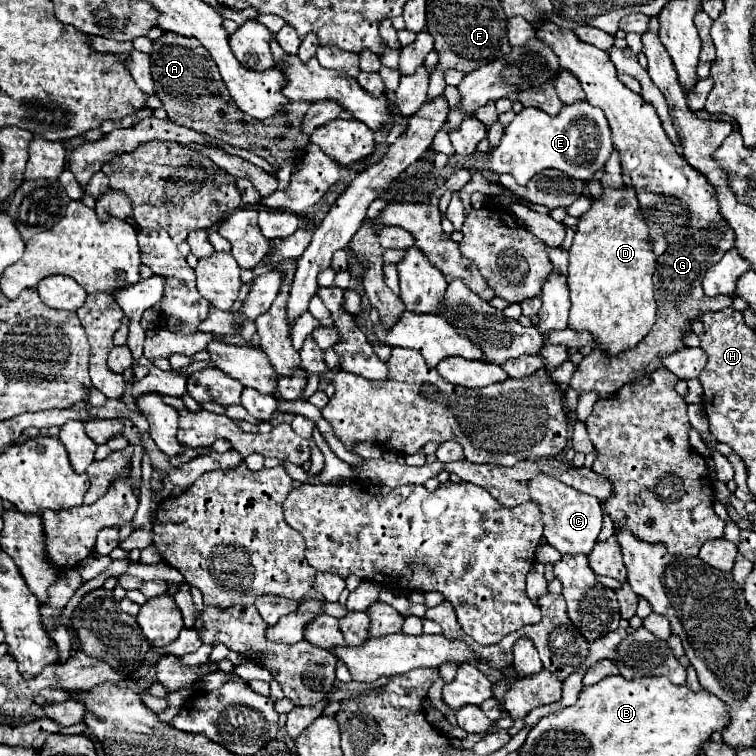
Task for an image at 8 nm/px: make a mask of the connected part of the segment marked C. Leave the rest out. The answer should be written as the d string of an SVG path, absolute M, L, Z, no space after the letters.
M536 476L530 480L530 496L538 500L542 520L544 520L544 538L556 548L560 554L588 554L602 528L602 508L596 496L578 492L558 480L550 480L548 476Z

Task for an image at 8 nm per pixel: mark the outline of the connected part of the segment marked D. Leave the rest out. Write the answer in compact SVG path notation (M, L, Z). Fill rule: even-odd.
M604 188L602 196L592 200L588 212L578 218L574 244L570 248L570 266L568 266L568 290L570 290L570 328L590 330L596 344L608 354L616 356L618 352L636 346L656 322L656 300L654 300L654 276L656 256L648 238L648 226L640 212L636 192L632 188Z

